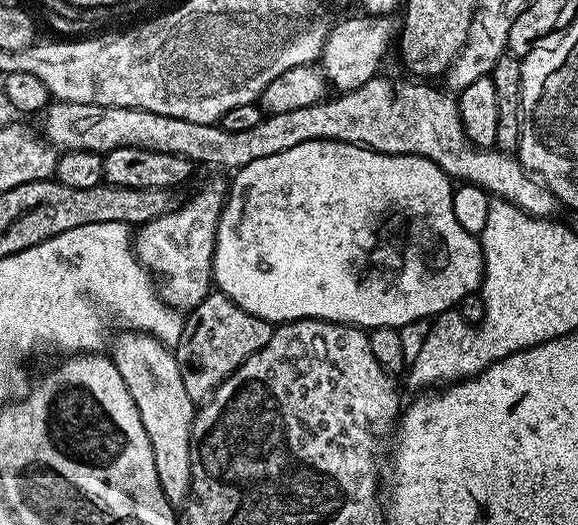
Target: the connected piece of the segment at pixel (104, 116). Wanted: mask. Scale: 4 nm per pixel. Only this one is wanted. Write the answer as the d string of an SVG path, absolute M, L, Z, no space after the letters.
M375 77L367 81L364 86L356 88L354 91L343 91L335 94L333 97L327 97L321 103L313 103L304 109L288 109L288 113L276 113L275 115L267 114L260 121L260 125L256 125L253 129L243 129L240 133L228 133L220 125L212 123L197 123L196 121L184 121L180 117L164 117L160 113L148 113L144 109L128 109L127 107L101 107L100 105L80 105L79 103L59 103L57 101L51 102L50 106L44 112L46 120L42 123L41 134L44 136L47 143L51 147L57 149L59 152L64 151L96 151L105 153L116 149L117 147L139 147L140 149L148 149L156 153L172 153L179 155L185 159L189 159L191 164L198 165L198 163L207 163L210 167L230 167L229 169L237 169L244 165L252 165L252 161L260 161L260 157L272 157L272 153L284 153L284 149L293 149L296 145L304 145L304 141L316 141L317 139L331 139L332 141L340 141L341 143L355 143L361 147L371 147L373 151L379 151L385 155L415 155L416 157L424 157L428 161L432 161L438 168L442 170L444 175L449 175L451 180L461 181L463 184L470 184L472 186L482 187L491 196L508 201L512 205L516 205L521 211L526 211L530 215L539 217L554 217L560 204L558 198L553 195L546 184L539 181L531 172L527 171L513 154L499 151L497 149L486 150L483 147L475 147L470 143L468 137L465 135L464 125L461 124L460 113L458 112L457 98L449 90L443 89L441 86L429 87L429 82L426 81L410 81L414 83L393 83L390 79L382 79L382 77Z

